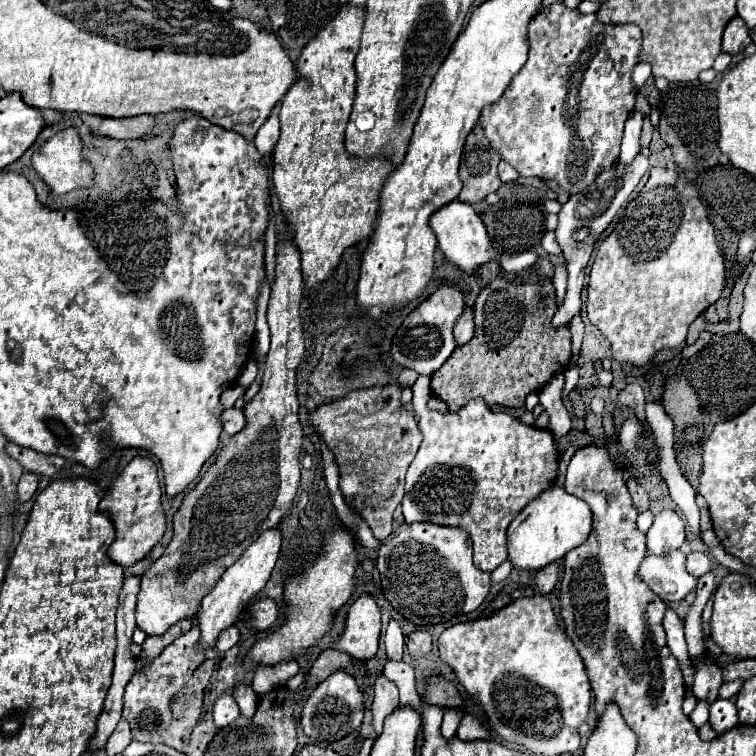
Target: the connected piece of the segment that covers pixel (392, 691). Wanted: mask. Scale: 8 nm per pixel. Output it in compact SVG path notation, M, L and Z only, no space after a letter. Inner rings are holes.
M379 675L373 685L373 727L375 733L379 735L383 729L383 719L397 707L397 689L395 683L391 683L385 675Z

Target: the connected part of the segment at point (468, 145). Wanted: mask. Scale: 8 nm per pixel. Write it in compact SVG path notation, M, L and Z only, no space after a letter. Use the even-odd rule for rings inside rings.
M477 125L465 141L459 177L463 181L463 189L459 193L459 199L463 203L477 203L483 201L489 193L497 191L501 187L501 181L497 177L497 165L501 157L489 147L483 129Z

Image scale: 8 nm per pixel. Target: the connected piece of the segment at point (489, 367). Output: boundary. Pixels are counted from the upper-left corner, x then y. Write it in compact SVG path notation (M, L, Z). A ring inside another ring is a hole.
M497 279L479 293L473 307L473 339L457 347L449 361L431 375L431 395L445 401L449 411L459 411L477 397L481 397L487 407L523 407L529 393L565 369L571 357L571 333L567 327L551 327L557 309L555 295L537 301L537 287L533 279L517 285Z

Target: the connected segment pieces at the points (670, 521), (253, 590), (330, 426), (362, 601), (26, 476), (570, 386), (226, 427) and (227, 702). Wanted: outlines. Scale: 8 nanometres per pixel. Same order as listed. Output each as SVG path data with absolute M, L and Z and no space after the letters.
M671 509L661 511L647 531L647 551L665 555L679 549L685 541L685 521Z
M269 529L269 531L261 533L259 539L253 541L253 545L249 545L249 549L245 549L245 553L223 573L223 577L219 579L215 589L201 601L201 607L197 613L197 627L201 631L201 637L197 641L197 651L203 651L205 655L209 651L213 651L217 645L219 633L237 623L245 605L269 581L271 571L273 571L277 557L279 557L279 549L281 549L281 533L279 533L279 529Z
M377 385L351 391L343 399L309 411L309 423L335 455L343 499L367 521L375 539L383 541L391 533L393 511L403 499L405 471L421 445L413 411L401 405L401 387Z
M361 593L347 609L345 629L333 639L333 649L345 651L355 659L371 659L377 653L381 615L375 599Z
M23 473L21 481L17 485L17 499L19 501L29 501L35 495L37 481L39 481L39 477L35 473Z
M569 367L565 372L565 385L563 393L561 394L561 399L567 395L570 391L574 390L577 386L579 380L579 369L578 367Z
M231 407L221 413L221 423L223 423L223 431L227 435L235 435L245 427L245 415L243 415L243 411Z
M221 693L213 705L213 721L221 729L239 717L239 707L231 693Z

